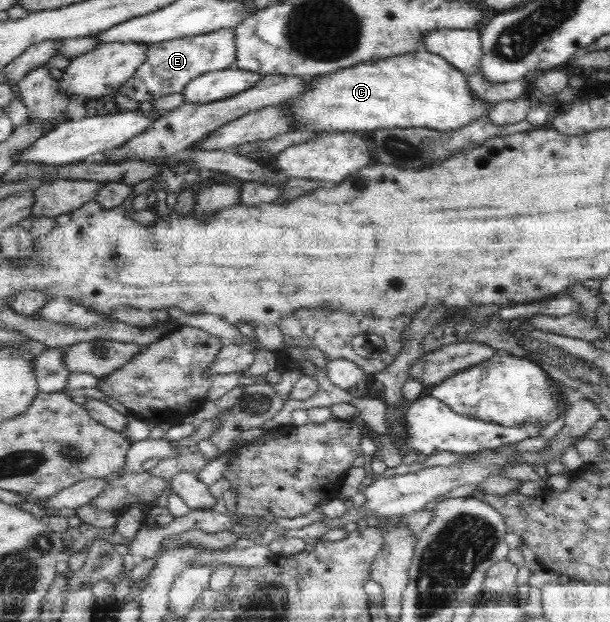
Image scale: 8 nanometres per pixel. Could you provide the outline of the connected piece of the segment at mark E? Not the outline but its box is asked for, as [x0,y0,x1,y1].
[119,28,235,103]

